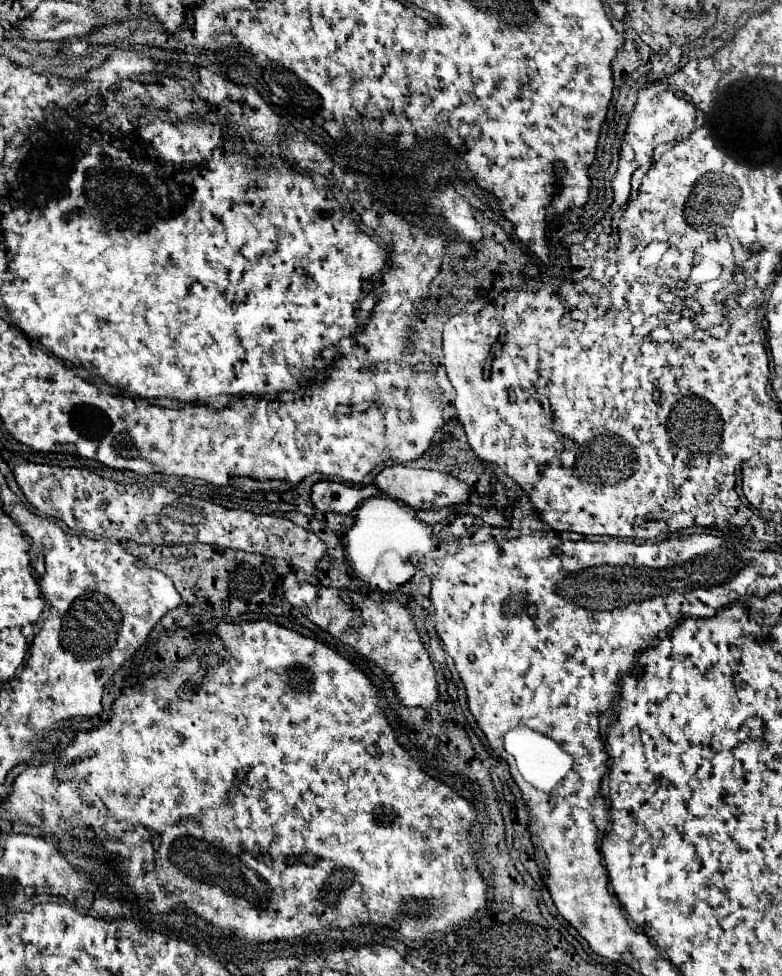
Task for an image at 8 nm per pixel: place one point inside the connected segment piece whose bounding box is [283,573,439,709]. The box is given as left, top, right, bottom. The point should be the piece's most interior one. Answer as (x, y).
(384, 631)

